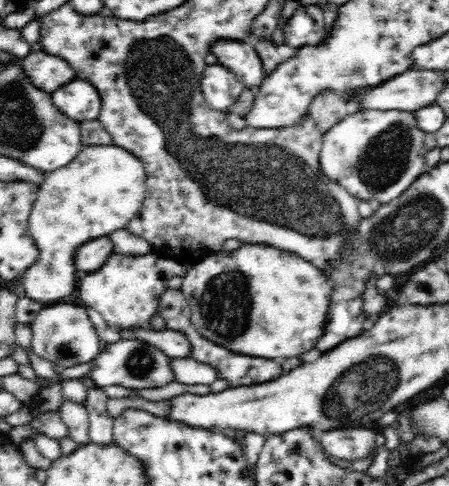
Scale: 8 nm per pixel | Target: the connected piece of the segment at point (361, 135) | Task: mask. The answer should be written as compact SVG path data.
M358 110L355 114L347 115L325 132L319 156L322 171L326 177L344 186L356 198L376 199L381 203L390 202L398 198L426 170L424 163L425 154L428 150L424 146L424 136L425 133L419 130L416 125L413 112Z

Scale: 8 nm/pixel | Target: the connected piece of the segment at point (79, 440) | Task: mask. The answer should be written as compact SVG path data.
M63 397L57 412L63 423L68 427L70 438L76 444L82 446L91 442L89 437L90 417L85 405Z

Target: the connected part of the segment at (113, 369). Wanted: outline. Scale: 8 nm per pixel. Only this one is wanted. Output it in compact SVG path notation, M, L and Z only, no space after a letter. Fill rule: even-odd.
M122 338L120 341L108 344L91 362L88 373L83 377L89 380L90 386L101 389L108 388L108 386L124 386L124 388L141 390L142 388L159 387L175 380L168 356L155 346L132 338Z

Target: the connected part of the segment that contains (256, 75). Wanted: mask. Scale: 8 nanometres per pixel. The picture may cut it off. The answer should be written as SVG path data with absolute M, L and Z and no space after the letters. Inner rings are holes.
M216 40L209 54L216 57L216 64L232 71L250 89L258 89L266 78L262 62L250 41Z

